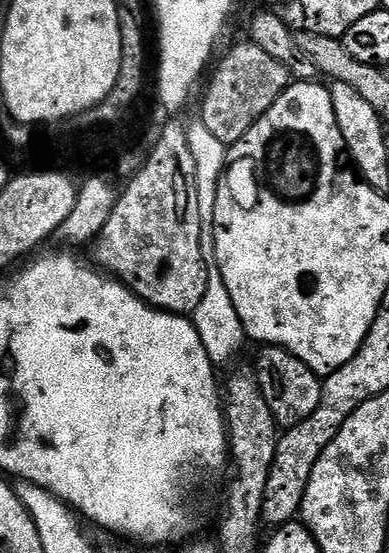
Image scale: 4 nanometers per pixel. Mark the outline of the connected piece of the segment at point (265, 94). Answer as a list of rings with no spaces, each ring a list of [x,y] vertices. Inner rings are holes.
[[[252,42],[244,43],[235,45],[221,61],[220,59],[216,61],[217,69],[215,64],[212,69],[213,77],[209,80],[209,89],[201,100],[200,123],[205,124],[207,130],[211,130],[211,134],[215,134],[215,138],[219,138],[219,142],[223,142],[226,146],[239,142],[243,134],[247,134],[247,130],[251,130],[251,126],[255,126],[255,122],[259,122],[259,118],[263,118],[263,114],[271,110],[273,103],[284,94],[291,83],[289,71],[285,69],[283,62],[275,62],[271,54],[259,50],[259,46],[255,46]]]

